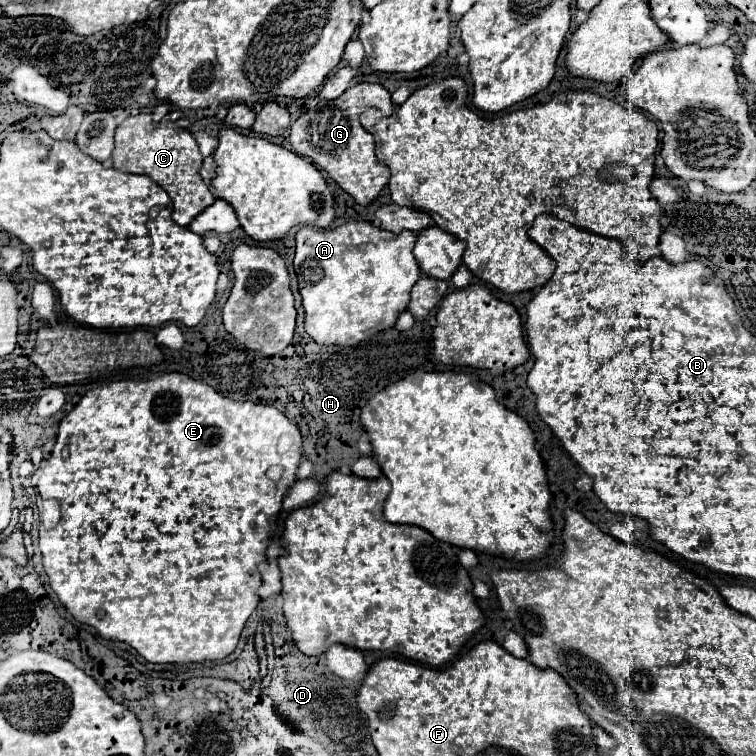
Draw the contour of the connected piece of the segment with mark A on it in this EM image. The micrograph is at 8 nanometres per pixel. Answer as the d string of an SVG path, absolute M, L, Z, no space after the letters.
M346 222L334 230L300 228L294 270L306 314L306 334L320 346L356 346L392 328L408 308L410 290L422 276L412 254L414 244L414 232L392 234L370 222Z

